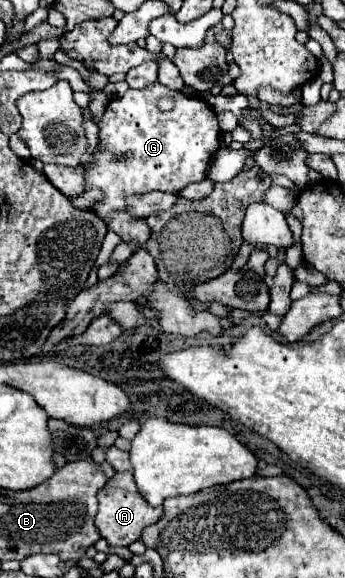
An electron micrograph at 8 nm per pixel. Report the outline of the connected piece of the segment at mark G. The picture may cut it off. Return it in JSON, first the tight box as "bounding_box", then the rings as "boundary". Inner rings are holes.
{"bounding_box":[85,82,221,222],"boundary":[[[155,82],[141,90],[127,90],[121,98],[115,98],[107,104],[103,118],[97,122],[99,126],[99,150],[93,154],[93,162],[85,164],[85,190],[99,188],[103,198],[95,202],[95,214],[107,222],[107,218],[115,212],[127,212],[125,198],[133,194],[145,194],[151,190],[161,192],[181,192],[193,182],[201,182],[207,178],[207,166],[211,156],[217,152],[221,144],[221,130],[217,124],[215,112],[205,104],[205,100],[187,96],[177,90],[169,90],[167,86]],[[163,96],[171,96],[173,110],[159,110],[157,102]]]}

